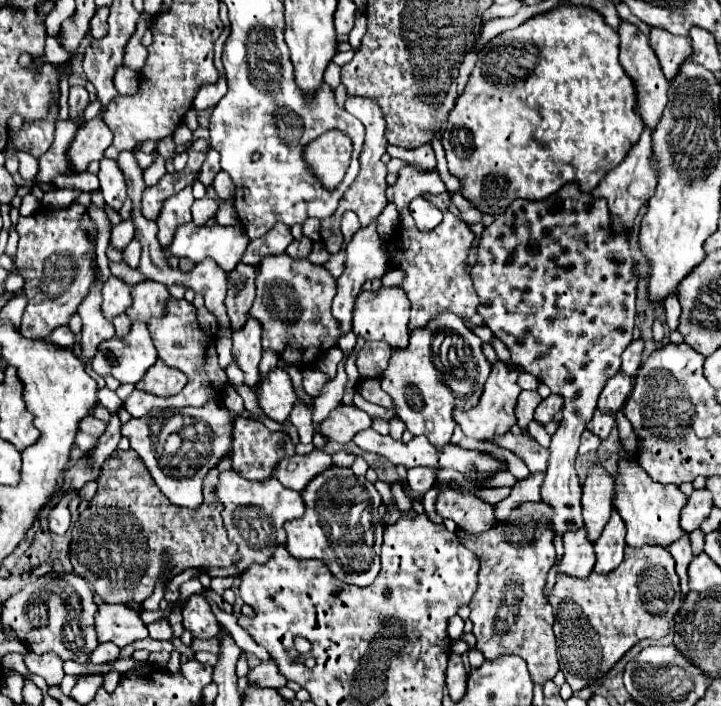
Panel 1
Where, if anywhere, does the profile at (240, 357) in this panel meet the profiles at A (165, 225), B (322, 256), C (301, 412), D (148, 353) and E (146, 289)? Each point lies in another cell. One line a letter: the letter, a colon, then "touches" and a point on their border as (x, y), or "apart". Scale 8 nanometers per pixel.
A: apart
B: apart
C: apart
D: apart
E: apart

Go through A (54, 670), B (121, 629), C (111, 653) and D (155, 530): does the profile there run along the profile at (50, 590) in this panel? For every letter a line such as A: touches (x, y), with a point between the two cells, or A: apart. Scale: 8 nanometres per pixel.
A: touches (45, 652)
B: touches (94, 623)
C: touches (92, 653)
D: touches (87, 583)

